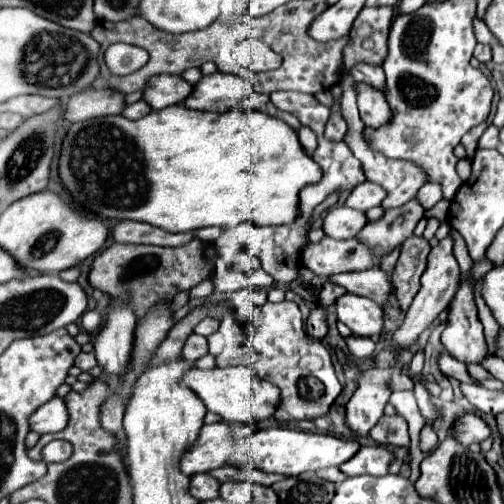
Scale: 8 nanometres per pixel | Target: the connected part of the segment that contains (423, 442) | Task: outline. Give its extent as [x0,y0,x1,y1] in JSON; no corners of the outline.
[420,426,438,454]

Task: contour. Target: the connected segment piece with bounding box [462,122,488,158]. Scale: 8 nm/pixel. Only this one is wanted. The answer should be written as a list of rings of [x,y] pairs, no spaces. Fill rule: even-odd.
[[[484,122],[484,124],[478,124],[476,128],[470,128],[470,130],[464,134],[462,144],[464,144],[464,148],[466,148],[466,152],[468,152],[470,158],[476,154],[476,150],[478,150],[478,140],[480,140],[482,132],[486,130],[486,126],[488,126],[486,122]]]

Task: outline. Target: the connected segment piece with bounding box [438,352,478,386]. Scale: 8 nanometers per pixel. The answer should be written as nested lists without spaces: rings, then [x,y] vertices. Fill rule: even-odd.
[[[442,352],[442,358],[440,358],[438,364],[440,364],[440,370],[442,370],[444,374],[448,374],[448,376],[452,376],[452,378],[458,378],[460,382],[466,382],[466,384],[474,384],[474,386],[478,386],[478,382],[476,382],[472,376],[468,376],[466,364],[454,360],[448,352]]]

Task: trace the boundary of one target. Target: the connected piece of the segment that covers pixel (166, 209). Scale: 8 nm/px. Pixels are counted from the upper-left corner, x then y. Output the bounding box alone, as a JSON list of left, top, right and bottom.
[60,104,322,232]

